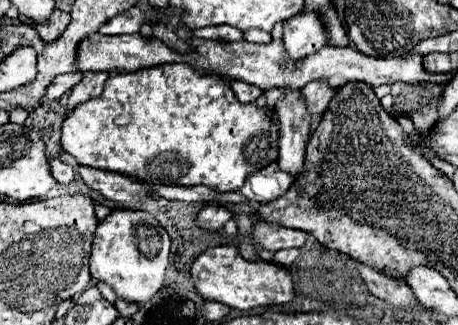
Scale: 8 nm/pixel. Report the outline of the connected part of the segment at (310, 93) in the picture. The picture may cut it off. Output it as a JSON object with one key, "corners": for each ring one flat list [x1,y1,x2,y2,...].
{"corners":[[316,80,302,88,302,96,306,98,310,114,322,114,328,108,334,94,336,94,336,88,332,88,326,80]]}

